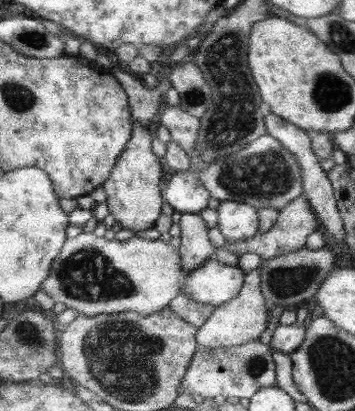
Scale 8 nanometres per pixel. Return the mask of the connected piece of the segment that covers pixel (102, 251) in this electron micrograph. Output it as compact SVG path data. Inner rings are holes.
M82 232L76 238L65 240L60 254L51 264L48 278L41 284L40 289L54 302L64 303L67 308L88 317L127 312L152 315L169 307L170 302L181 294L183 278L181 256L170 243L137 236L124 241L108 240L105 237L97 237L94 233Z

